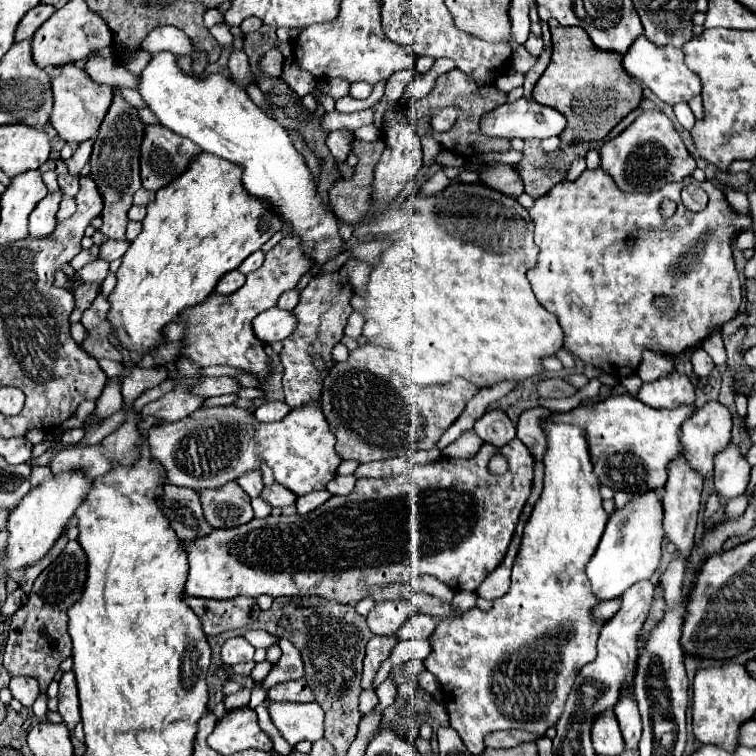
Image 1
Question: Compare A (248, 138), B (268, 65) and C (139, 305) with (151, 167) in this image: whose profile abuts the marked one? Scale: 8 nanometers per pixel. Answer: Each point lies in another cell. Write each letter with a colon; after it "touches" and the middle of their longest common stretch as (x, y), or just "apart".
A: touches (181, 135)
B: apart
C: touches (180, 174)

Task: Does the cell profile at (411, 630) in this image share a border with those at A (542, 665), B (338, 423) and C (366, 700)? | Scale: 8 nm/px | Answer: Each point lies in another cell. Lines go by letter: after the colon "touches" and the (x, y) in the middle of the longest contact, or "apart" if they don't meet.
A: touches (433, 631)
B: apart
C: apart

